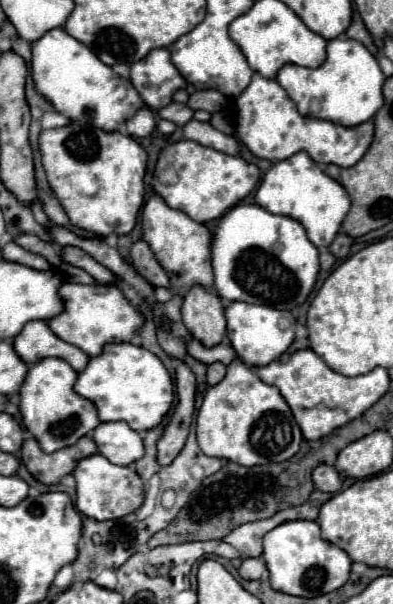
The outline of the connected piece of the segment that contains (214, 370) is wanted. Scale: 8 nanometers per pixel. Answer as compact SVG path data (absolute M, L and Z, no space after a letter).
M215 362L215 364L209 364L209 370L207 370L207 384L209 386L215 386L223 380L225 376L225 364L221 362Z

